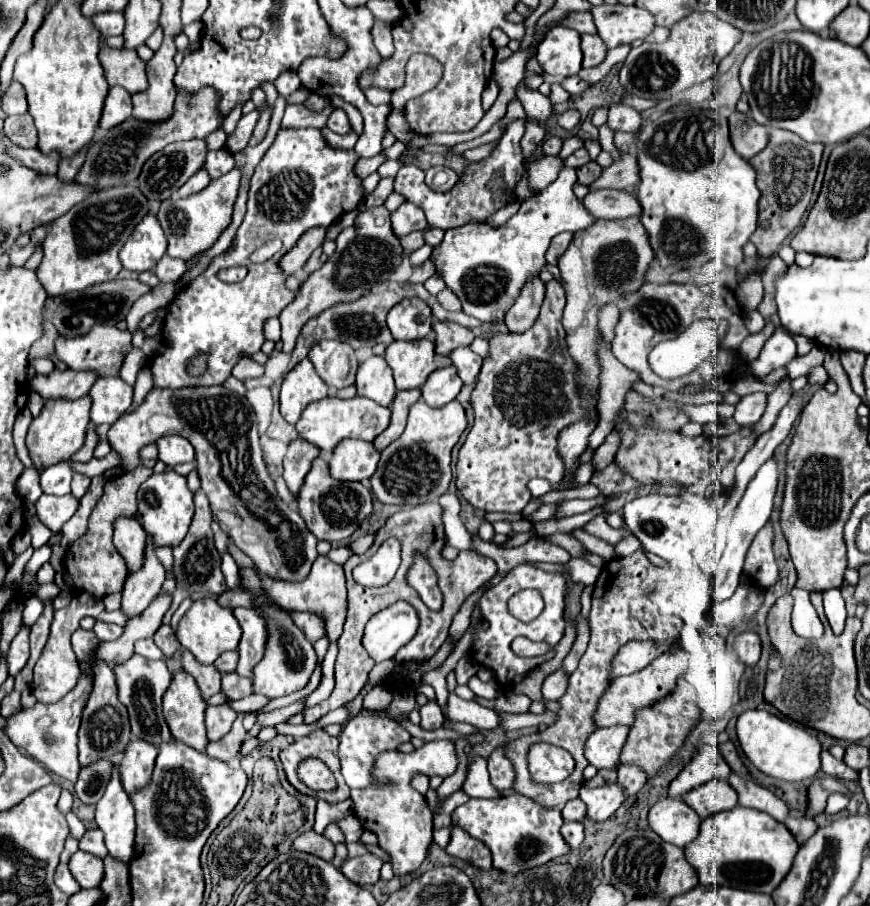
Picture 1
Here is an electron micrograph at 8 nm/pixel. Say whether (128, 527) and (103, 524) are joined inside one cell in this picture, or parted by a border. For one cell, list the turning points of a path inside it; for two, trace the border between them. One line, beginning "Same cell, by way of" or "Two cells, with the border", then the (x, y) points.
Two cells, with the border (127, 576), (124, 558), (116, 551), (112, 539), (114, 536), (114, 525), (118, 519), (135, 517)

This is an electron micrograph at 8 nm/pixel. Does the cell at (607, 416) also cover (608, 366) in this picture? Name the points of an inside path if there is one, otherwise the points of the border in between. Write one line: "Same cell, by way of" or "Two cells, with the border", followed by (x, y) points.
Same cell, by way of (606, 391)

